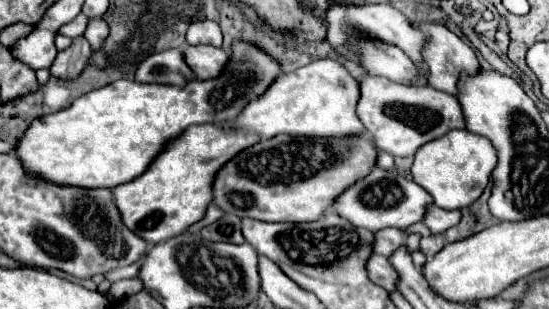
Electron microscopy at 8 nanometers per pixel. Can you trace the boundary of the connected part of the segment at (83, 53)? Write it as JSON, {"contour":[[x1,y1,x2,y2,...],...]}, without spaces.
{"contour":[[77,36,73,38,71,46,63,52,57,54,57,58,53,60,51,64,51,74,57,76,57,78,71,78,71,76,77,76,87,60,89,60,89,54,91,54,91,46,89,42,85,40,85,36]]}

